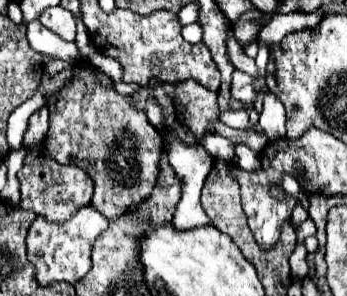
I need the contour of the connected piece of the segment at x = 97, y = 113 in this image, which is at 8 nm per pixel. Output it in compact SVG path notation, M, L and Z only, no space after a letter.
M79 62L73 66L73 78L53 96L49 108L49 132L45 136L47 152L59 164L75 164L85 168L89 176L95 180L95 194L91 206L97 208L107 220L119 218L125 208L135 208L143 202L155 188L157 176L161 174L161 154L163 154L163 136L149 122L147 114L139 108L133 108L133 100L129 96L119 94L113 88L113 80L105 76L99 68L89 62Z

